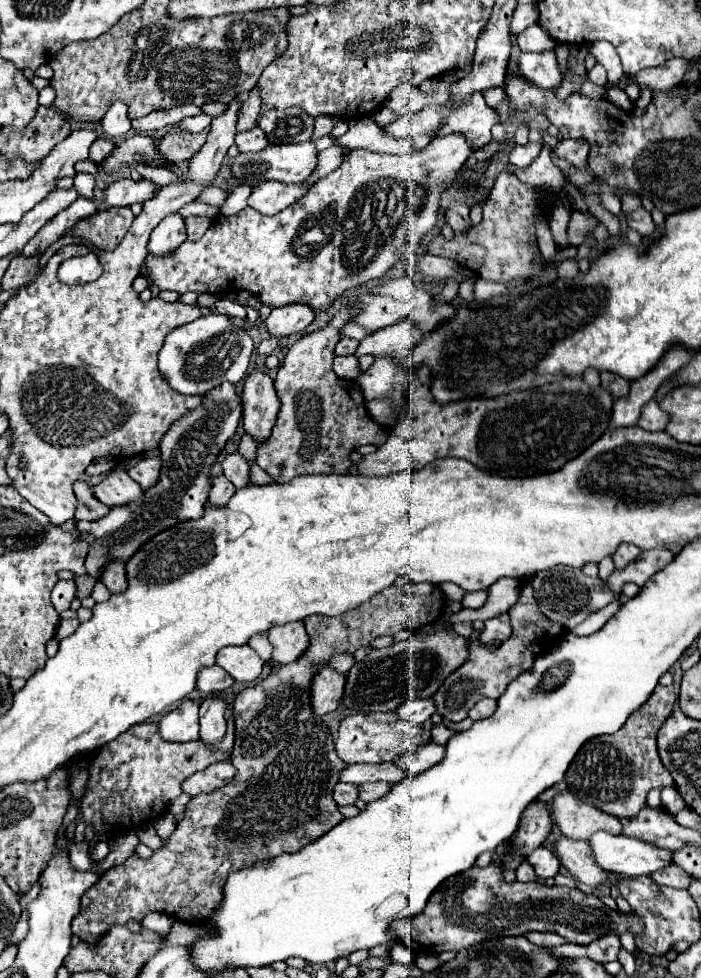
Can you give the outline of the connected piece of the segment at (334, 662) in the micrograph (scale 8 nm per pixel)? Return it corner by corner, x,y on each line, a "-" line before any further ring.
334,654
334,656
330,656
328,666
334,668
336,672
340,672
340,674
346,674
352,668
354,662
356,662
354,654

